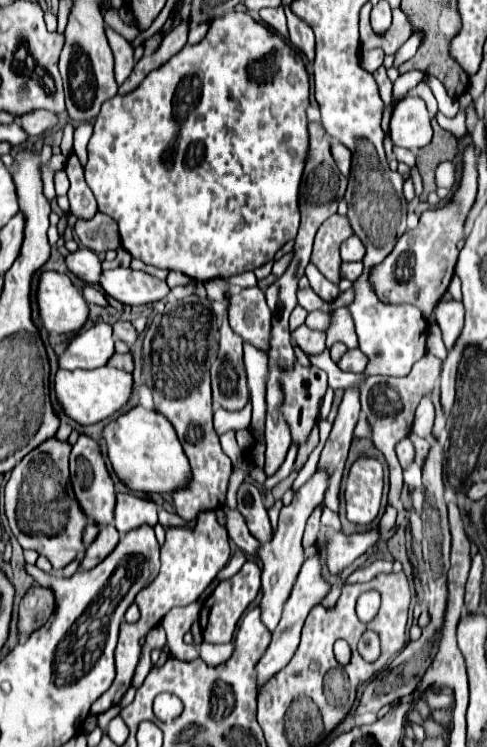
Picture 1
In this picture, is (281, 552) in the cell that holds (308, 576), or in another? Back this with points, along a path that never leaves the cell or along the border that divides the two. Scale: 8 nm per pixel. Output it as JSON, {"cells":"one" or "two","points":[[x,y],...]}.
{"cells":"two","points":[[272,632],[279,624],[283,607],[291,594],[297,575],[305,562],[306,555]]}

